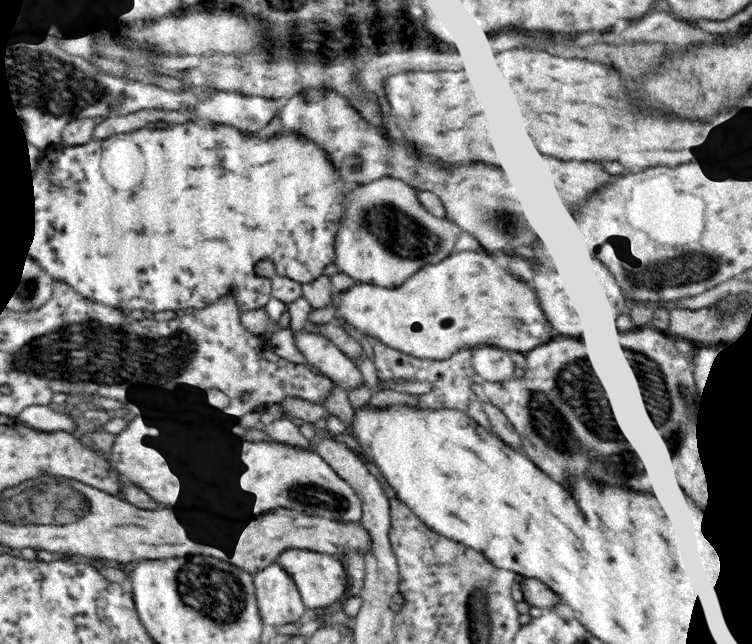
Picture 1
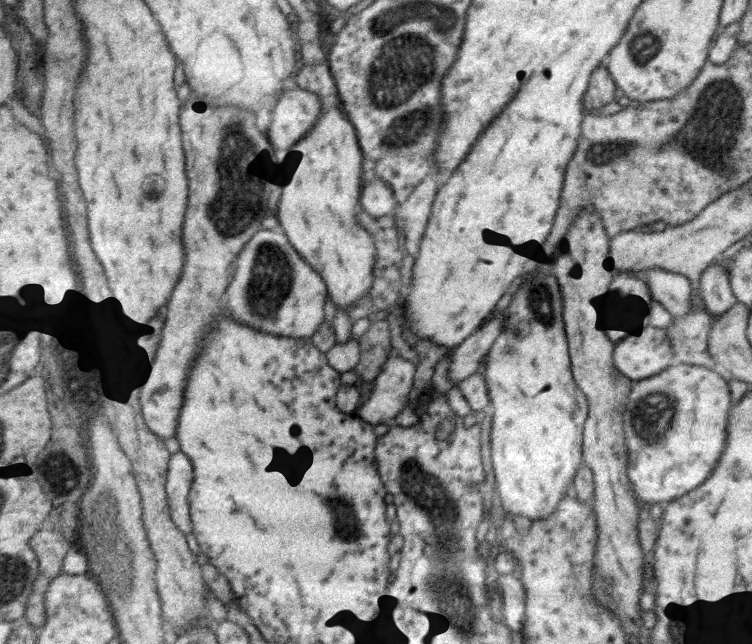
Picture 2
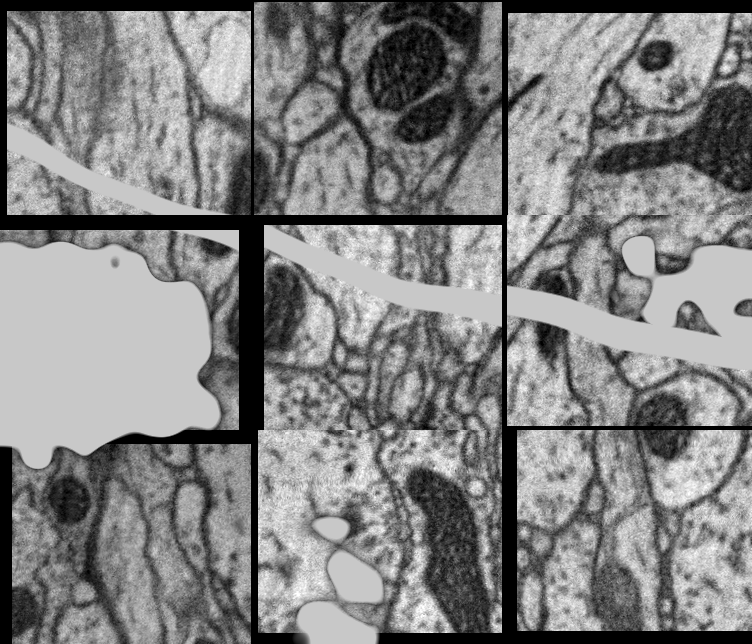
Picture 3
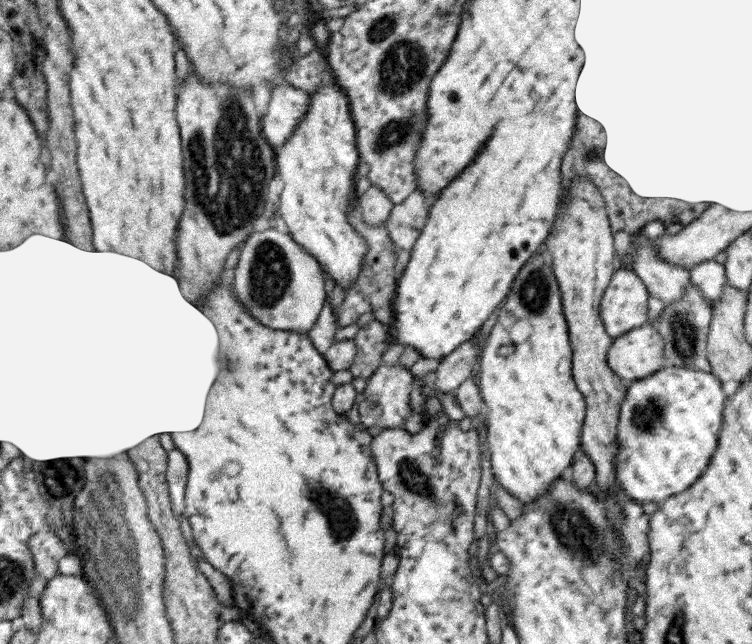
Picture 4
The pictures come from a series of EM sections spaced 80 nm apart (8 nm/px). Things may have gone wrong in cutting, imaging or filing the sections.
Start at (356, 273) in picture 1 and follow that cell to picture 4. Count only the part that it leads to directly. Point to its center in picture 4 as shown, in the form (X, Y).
(281, 284)

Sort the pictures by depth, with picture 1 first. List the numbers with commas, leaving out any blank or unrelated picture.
1, 3, 2, 4

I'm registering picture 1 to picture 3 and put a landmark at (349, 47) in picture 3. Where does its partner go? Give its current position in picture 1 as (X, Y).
(656, 336)

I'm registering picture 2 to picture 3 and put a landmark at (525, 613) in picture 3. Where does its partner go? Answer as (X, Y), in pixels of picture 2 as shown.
(512, 618)

